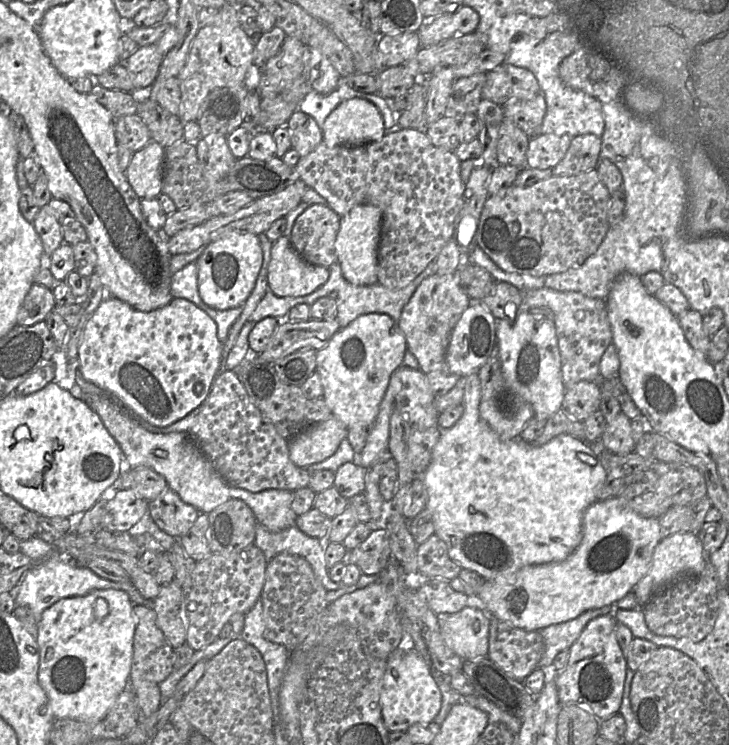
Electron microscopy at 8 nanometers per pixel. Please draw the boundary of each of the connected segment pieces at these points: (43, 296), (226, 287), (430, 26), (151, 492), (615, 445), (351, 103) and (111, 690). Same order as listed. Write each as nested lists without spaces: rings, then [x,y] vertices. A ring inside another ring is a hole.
[[[33,283],[20,307],[17,324],[31,326],[44,321],[55,306],[56,302],[52,290]]]
[[[247,232],[226,234],[208,244],[195,262],[198,268],[198,291],[205,304],[217,310],[243,306],[255,287],[263,262],[259,237]]]
[[[464,5],[453,14],[446,14],[426,20],[417,31],[422,48],[431,47],[442,41],[476,31],[480,22],[479,14],[471,7]]]
[[[135,467],[120,475],[112,486],[115,489],[131,489],[146,501],[152,501],[169,488],[163,475],[150,467]]]
[[[620,412],[612,422],[606,424],[600,443],[604,449],[617,455],[633,452],[635,443],[632,439],[631,420]]]
[[[351,98],[340,103],[322,127],[327,146],[359,146],[381,140],[385,135],[382,116],[375,105],[365,99]]]
[[[101,589],[84,596],[63,598],[42,613],[36,637],[40,656],[38,682],[49,698],[54,718],[99,722],[107,715],[121,692],[128,687],[136,629],[133,606],[127,592]]]

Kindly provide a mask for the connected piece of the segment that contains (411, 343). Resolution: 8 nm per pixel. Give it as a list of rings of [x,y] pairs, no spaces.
[[[458,270],[447,275],[433,274],[422,281],[409,302],[403,308],[398,320],[398,326],[404,333],[407,349],[416,357],[419,369],[427,374],[439,367],[445,361],[451,333],[460,319],[462,313],[470,305],[470,298],[460,286]]]

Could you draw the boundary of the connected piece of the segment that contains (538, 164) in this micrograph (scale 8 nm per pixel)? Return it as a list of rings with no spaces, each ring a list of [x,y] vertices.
[[[540,134],[530,138],[526,167],[552,169],[565,157],[572,138],[569,135]]]

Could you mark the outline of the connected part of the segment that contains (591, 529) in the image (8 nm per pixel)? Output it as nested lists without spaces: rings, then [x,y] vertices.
[[[612,497],[603,501],[596,501],[590,505],[584,513],[583,517],[583,533],[582,538],[577,548],[563,561],[548,564],[528,565],[524,566],[515,573],[509,576],[497,577],[494,580],[485,581],[477,594],[477,605],[481,605],[483,609],[497,619],[511,624],[514,627],[524,629],[526,631],[540,631],[552,624],[559,624],[572,620],[582,613],[590,609],[610,606],[623,598],[627,593],[633,592],[634,586],[647,574],[651,567],[652,556],[655,547],[661,541],[660,525],[658,518],[645,517],[631,510],[625,501]]]

